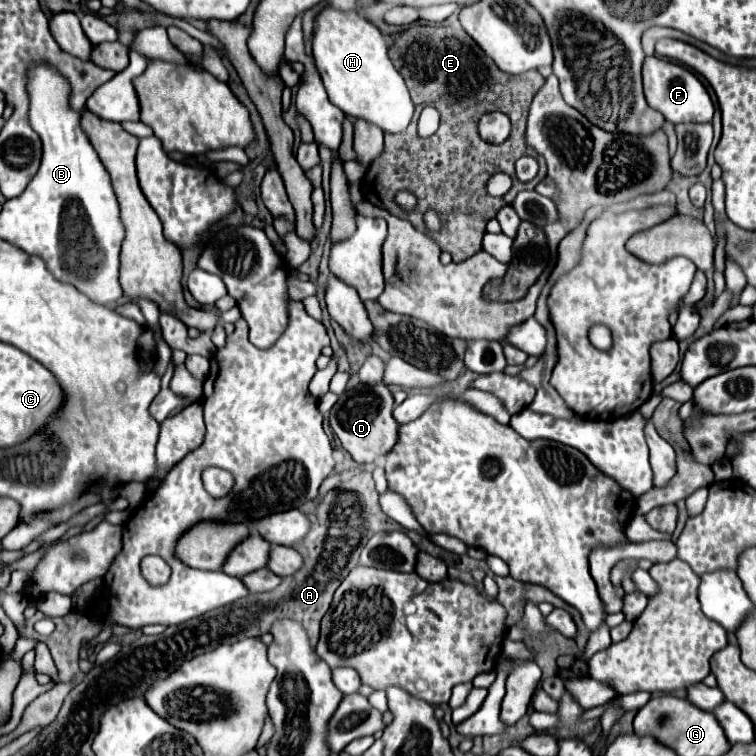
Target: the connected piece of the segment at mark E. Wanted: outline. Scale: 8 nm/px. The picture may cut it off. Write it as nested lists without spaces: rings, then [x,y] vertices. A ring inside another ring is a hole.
[[[414,24],[394,36],[388,56],[406,80],[416,108],[414,120],[418,120],[424,106],[434,106],[440,112],[440,128],[430,138],[418,138],[416,122],[412,122],[400,136],[392,136],[390,132],[384,134],[384,152],[370,166],[374,172],[374,190],[382,202],[382,208],[390,214],[404,214],[416,230],[424,228],[422,216],[428,206],[434,208],[442,222],[442,230],[434,234],[436,244],[440,244],[442,252],[452,256],[452,262],[462,262],[482,250],[486,222],[492,220],[502,206],[510,204],[520,190],[534,190],[536,184],[546,178],[544,158],[524,142],[528,108],[534,94],[544,84],[544,78],[536,70],[520,76],[498,70],[498,66],[462,28],[456,30]],[[492,110],[502,110],[512,122],[508,140],[498,146],[476,136],[478,118]],[[520,156],[532,156],[540,164],[536,178],[530,182],[520,182],[514,174],[514,162]],[[496,172],[506,172],[512,178],[512,188],[500,198],[486,194],[486,182]],[[400,190],[410,190],[414,194],[418,192],[414,212],[404,212],[394,202],[394,196]]]

